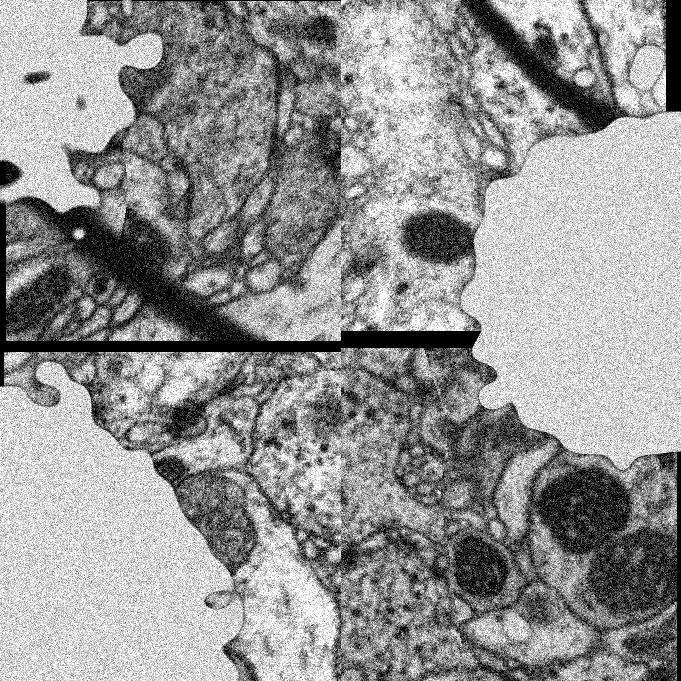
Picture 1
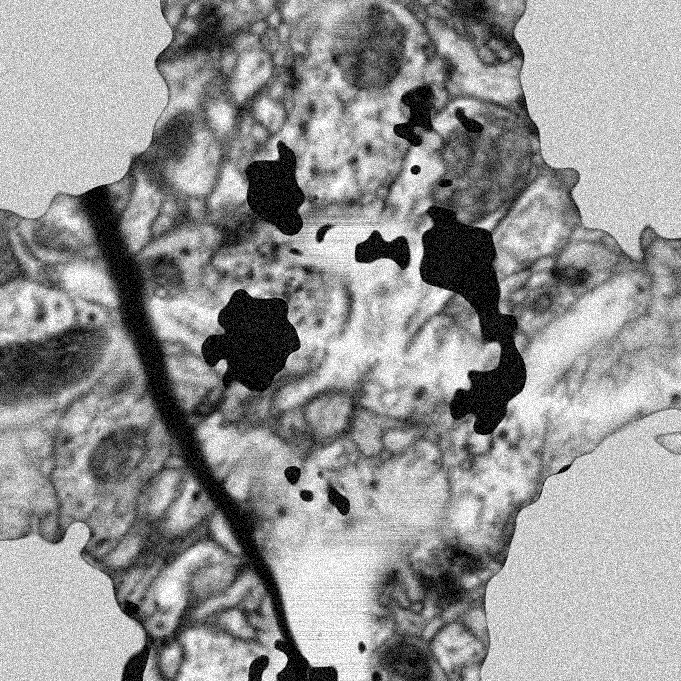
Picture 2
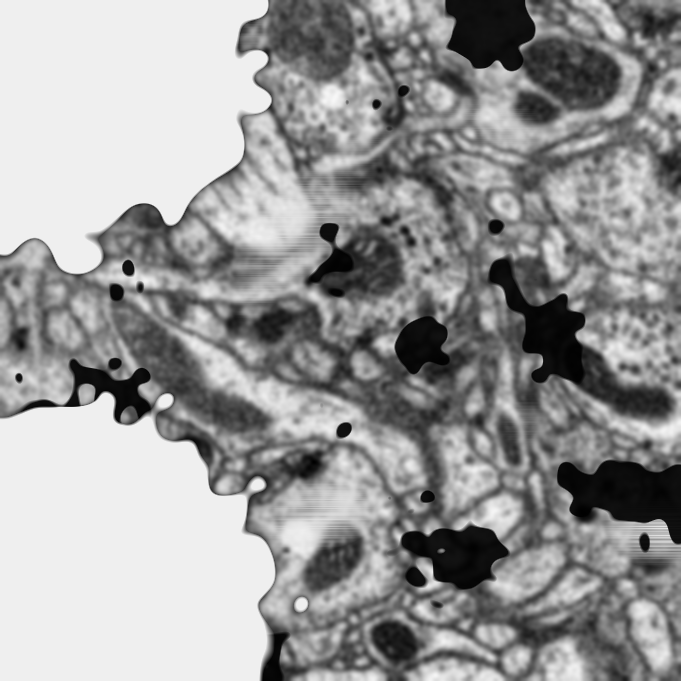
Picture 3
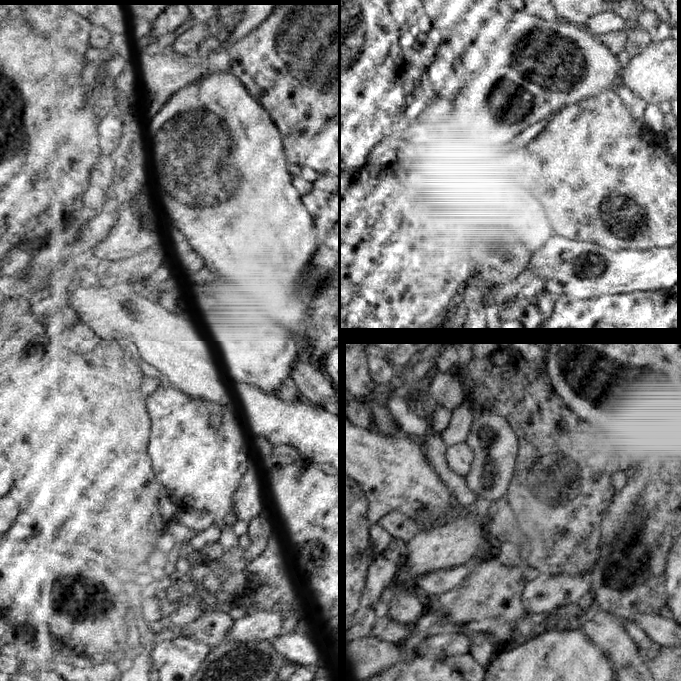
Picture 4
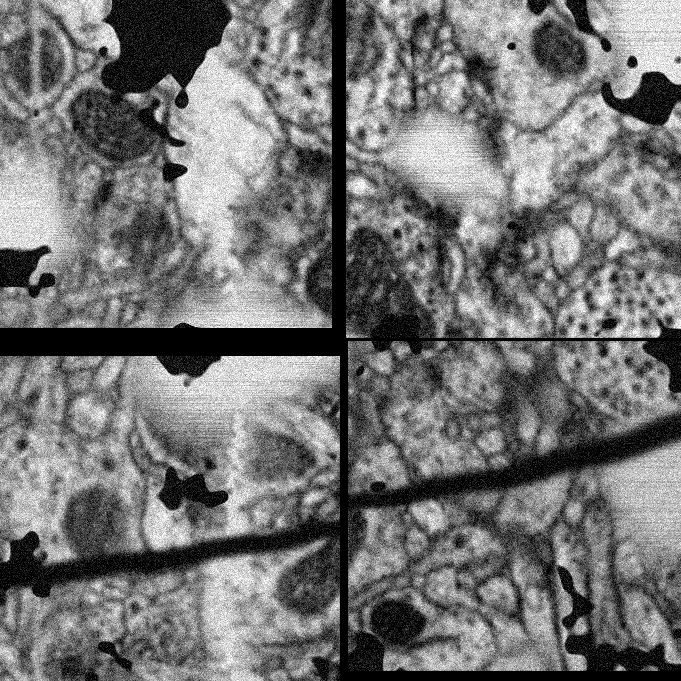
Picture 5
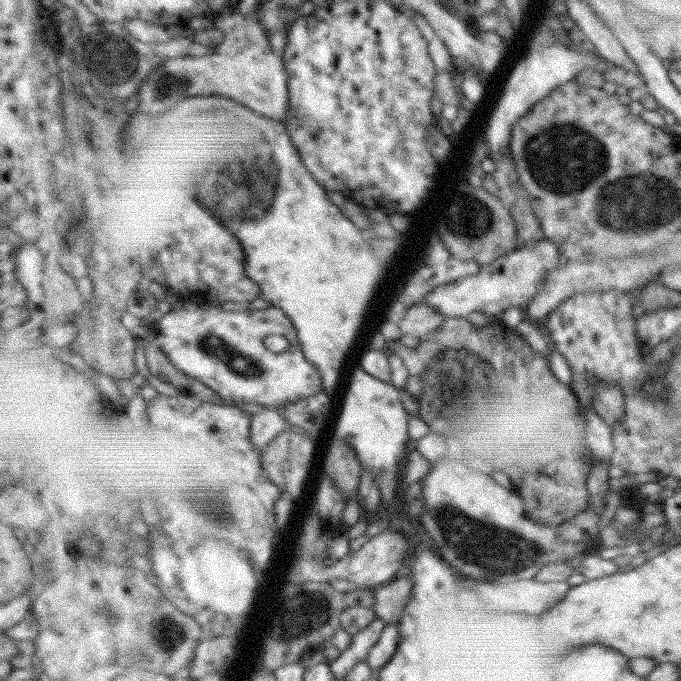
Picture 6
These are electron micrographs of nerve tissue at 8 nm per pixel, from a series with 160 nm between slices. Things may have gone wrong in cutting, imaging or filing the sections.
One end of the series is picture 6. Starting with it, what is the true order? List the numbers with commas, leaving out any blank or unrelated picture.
6, 1, 2, 4, 3, 5

